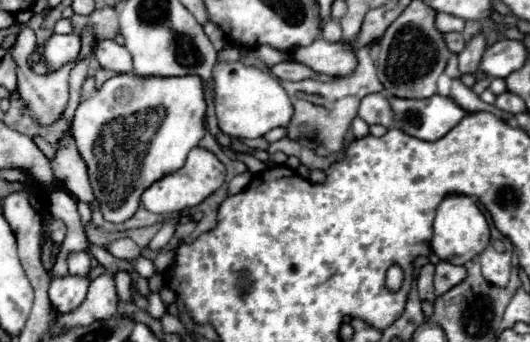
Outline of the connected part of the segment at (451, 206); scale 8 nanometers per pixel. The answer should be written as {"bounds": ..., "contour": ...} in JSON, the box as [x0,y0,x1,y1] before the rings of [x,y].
{"bounds":[432,195,490,265],"contour":[[[448,195],[440,203],[440,207],[436,211],[436,219],[434,219],[432,249],[442,261],[464,265],[464,263],[472,261],[474,257],[478,257],[488,247],[488,241],[490,241],[490,229],[488,229],[486,217],[478,209],[478,205],[474,201],[470,201],[470,197]]]}

